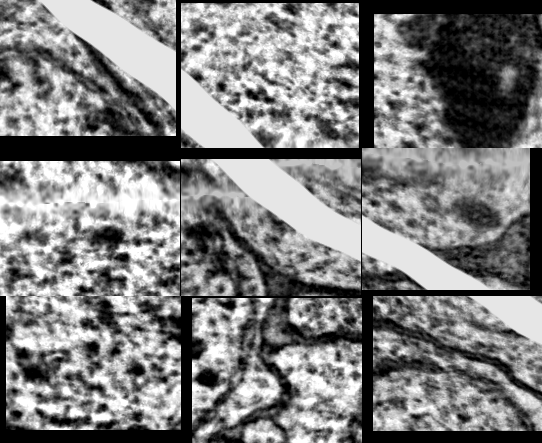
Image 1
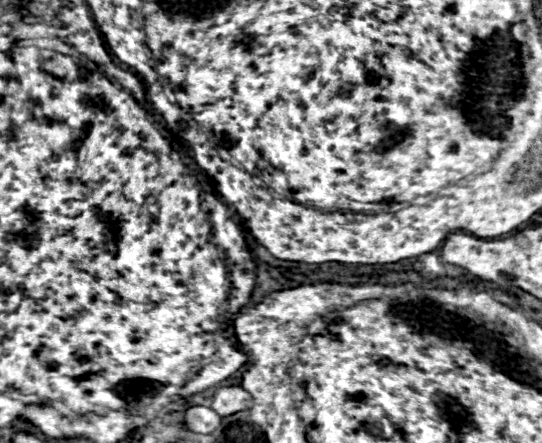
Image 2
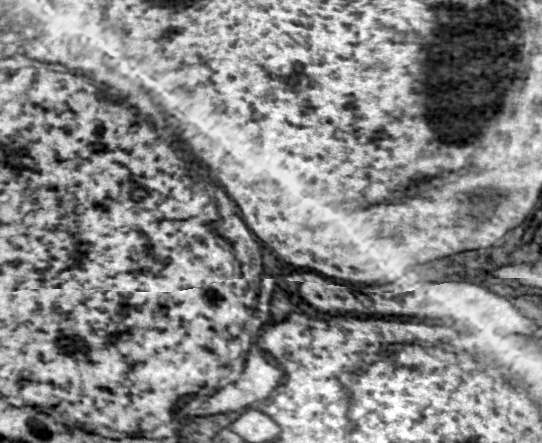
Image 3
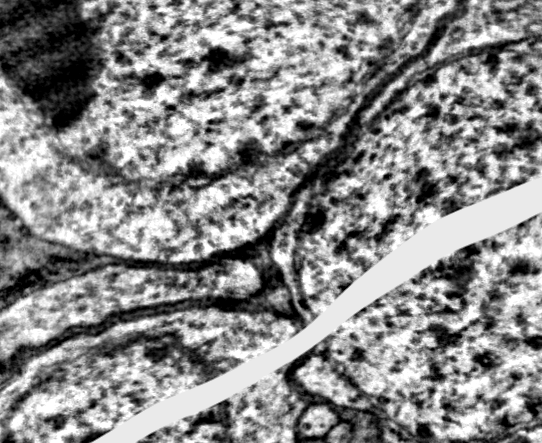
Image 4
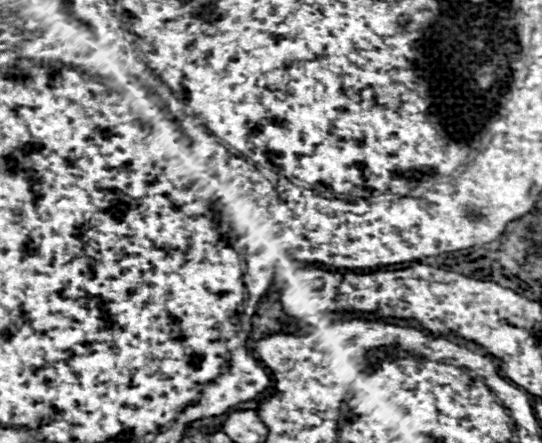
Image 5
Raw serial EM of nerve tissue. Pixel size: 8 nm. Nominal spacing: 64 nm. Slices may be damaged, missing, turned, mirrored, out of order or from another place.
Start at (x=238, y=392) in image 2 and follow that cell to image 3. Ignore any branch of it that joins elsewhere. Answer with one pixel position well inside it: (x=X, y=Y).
(x=253, y=426)

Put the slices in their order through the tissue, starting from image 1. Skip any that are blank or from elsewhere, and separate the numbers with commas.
1, 5, 4, 3, 2

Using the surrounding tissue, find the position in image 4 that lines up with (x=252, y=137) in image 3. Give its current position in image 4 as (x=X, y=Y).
(x=254, y=127)

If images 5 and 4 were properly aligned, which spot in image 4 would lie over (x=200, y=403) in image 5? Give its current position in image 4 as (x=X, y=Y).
(x=356, y=398)

